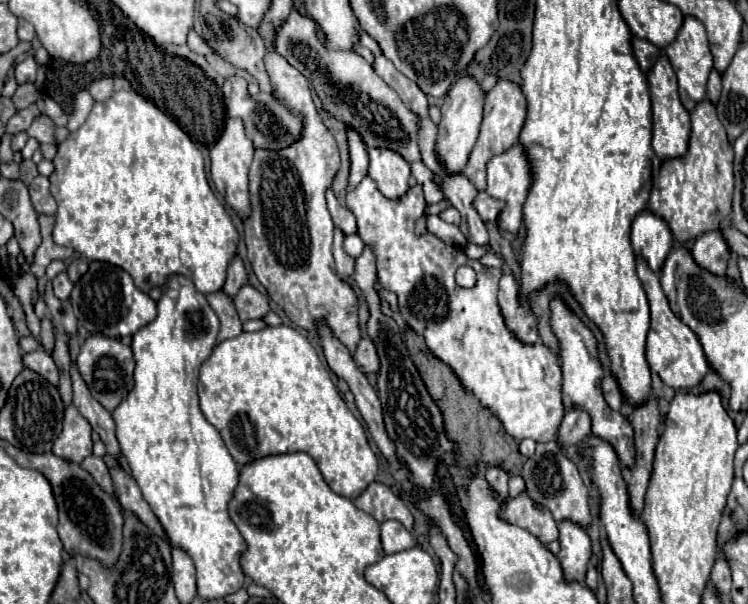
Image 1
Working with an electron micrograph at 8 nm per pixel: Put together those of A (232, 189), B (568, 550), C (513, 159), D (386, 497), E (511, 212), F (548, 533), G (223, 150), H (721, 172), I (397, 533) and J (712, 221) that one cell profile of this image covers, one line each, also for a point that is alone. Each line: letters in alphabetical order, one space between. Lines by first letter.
A G
B
C E
D
F
H J
I

